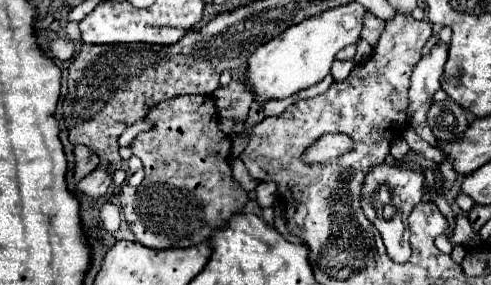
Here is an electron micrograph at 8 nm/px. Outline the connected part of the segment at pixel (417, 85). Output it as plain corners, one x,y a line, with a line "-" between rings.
436,45
430,55
422,57
412,73
408,91
408,125
420,127
426,121
434,93
440,89
442,67
446,61
448,45

